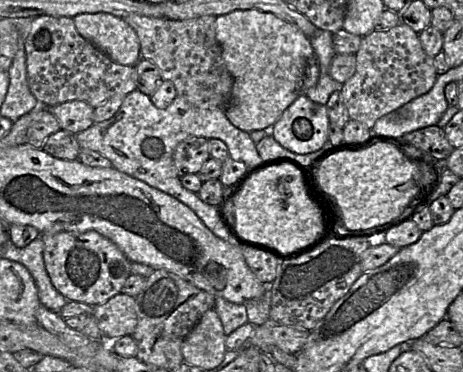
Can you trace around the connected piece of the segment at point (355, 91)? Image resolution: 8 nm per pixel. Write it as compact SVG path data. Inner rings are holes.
M400 23L389 29L373 30L362 37L360 48L355 54L356 71L339 90L351 120L372 129L382 116L431 90L437 74L433 58L424 51L418 34Z

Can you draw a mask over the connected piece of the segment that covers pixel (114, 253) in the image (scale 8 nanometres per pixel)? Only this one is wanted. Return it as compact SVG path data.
M93 230L82 234L59 232L52 235L40 235L39 237L44 243L43 259L51 283L68 301L97 306L121 292L130 275L130 261L109 239Z

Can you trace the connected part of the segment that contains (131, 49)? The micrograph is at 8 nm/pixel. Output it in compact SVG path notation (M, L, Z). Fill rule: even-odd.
M109 13L79 14L73 17L78 33L123 66L135 66L141 59L140 41L123 18Z

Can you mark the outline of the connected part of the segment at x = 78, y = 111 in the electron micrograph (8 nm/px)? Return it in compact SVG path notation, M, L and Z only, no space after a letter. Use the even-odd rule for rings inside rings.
M68 101L48 109L59 121L61 129L74 135L88 129L95 123L94 108L84 101Z

